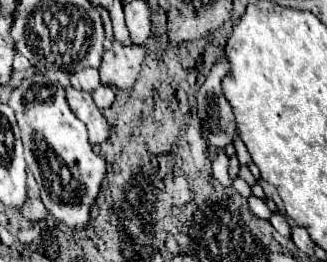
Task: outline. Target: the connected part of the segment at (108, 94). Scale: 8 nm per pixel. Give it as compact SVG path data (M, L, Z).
M99 85L91 95L93 95L95 105L97 105L99 109L105 109L105 107L109 107L109 105L113 103L113 99L115 99L115 89L109 87L109 85Z

